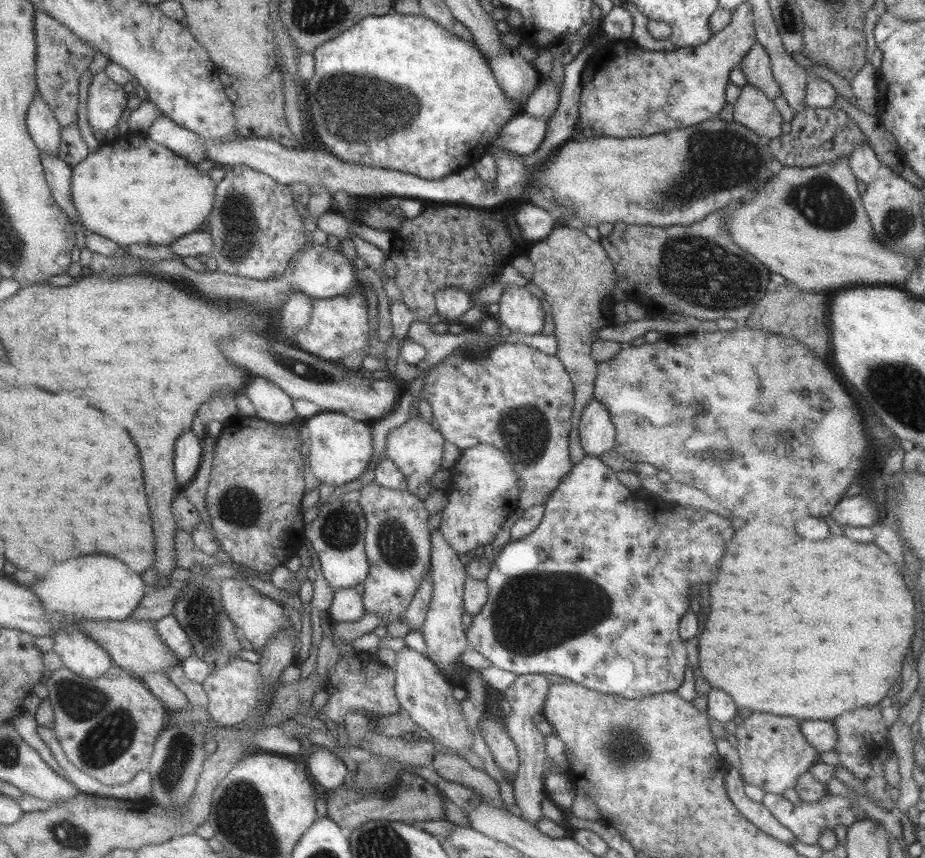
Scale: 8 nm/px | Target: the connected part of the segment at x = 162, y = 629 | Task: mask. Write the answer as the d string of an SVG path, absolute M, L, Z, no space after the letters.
M173 613L153 621L153 625L155 625L159 637L163 639L169 651L179 659L179 662L183 662L183 659L193 653L191 642L187 639L187 634L185 634L183 628L177 625L177 619L175 619Z

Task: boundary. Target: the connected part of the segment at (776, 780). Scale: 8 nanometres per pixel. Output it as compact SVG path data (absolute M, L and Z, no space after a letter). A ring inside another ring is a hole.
M753 711L749 717L743 719L739 725L735 727L735 734L736 737L736 744L737 744L737 755L739 755L739 766L741 767L738 771L740 774L741 781L744 784L751 784L754 785L756 788L761 788L763 790L763 793L772 793L777 795L783 795L786 793L788 789L794 789L794 785L797 783L797 778L801 776L801 774L804 774L805 772L808 772L811 767L813 767L816 763L819 762L820 759L820 753L817 749L813 748L811 744L808 744L807 741L805 741L805 737L803 737L803 733L801 733L801 729L799 729L799 720L794 719L792 716L775 716L772 714L769 714L768 712L755 712Z

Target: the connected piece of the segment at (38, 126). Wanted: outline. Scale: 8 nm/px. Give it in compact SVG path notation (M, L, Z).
M38 90L33 92L33 100L25 112L25 126L38 151L57 155L59 148L60 124L55 120L51 108L45 104Z

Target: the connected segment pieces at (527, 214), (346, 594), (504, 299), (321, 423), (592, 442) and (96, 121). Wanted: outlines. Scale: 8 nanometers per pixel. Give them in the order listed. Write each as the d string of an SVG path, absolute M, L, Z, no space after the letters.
M529 200L520 205L515 212L515 222L523 240L532 244L545 240L554 227L552 216Z
M353 587L335 589L326 612L330 620L340 623L357 621L365 613L361 596Z
M513 283L507 285L497 302L499 311L495 316L503 330L519 335L540 334L545 316L541 302L523 287L515 287Z
M320 411L304 425L309 434L308 466L316 481L336 487L357 479L367 469L373 454L372 427L368 421L355 421L339 411Z
M593 396L581 414L577 433L585 455L599 457L603 452L613 448L614 424L603 404Z
M103 72L91 76L85 108L91 131L104 134L117 126L129 96L121 87Z

